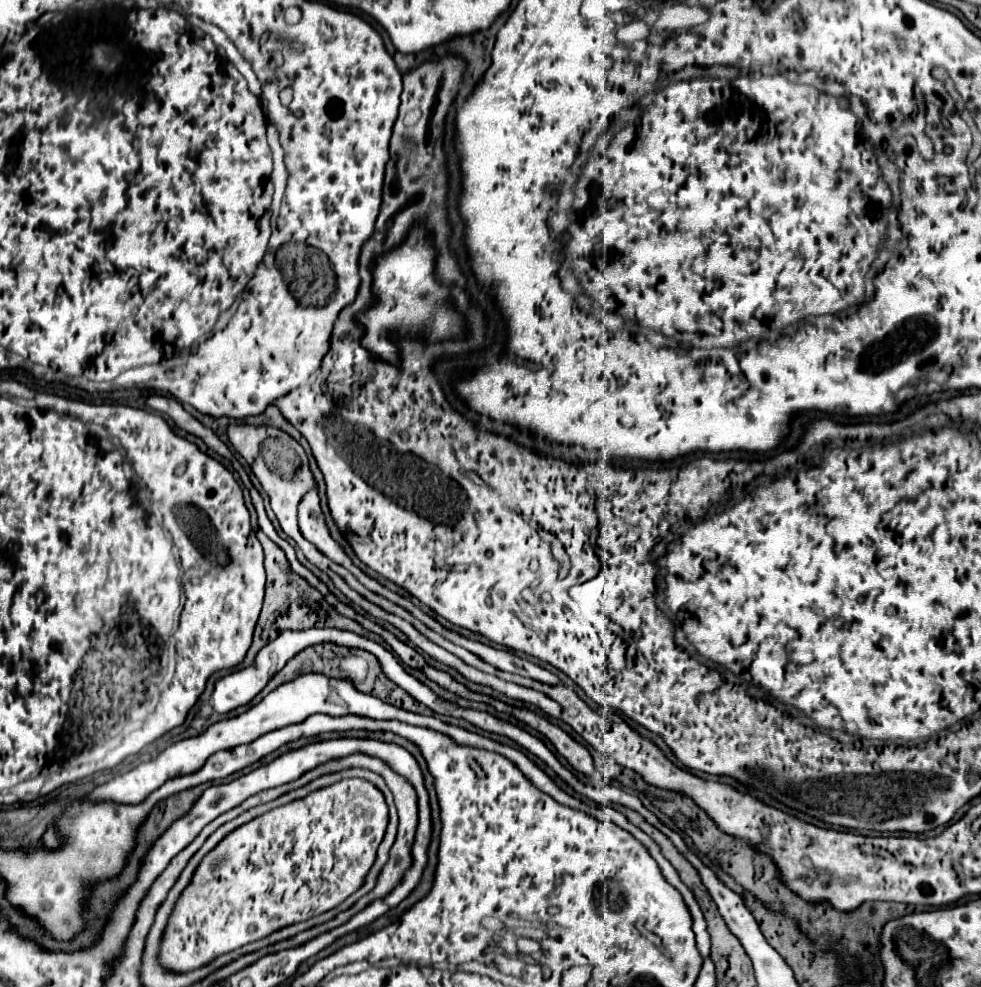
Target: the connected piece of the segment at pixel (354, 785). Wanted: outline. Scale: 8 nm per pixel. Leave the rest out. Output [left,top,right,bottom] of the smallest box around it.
[160,778,386,970]

